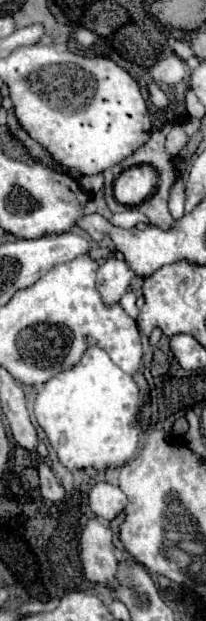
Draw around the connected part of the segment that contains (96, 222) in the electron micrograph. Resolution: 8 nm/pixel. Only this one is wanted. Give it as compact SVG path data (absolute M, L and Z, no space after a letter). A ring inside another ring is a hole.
M92 213L92 215L80 215L76 219L76 227L80 227L82 231L86 231L94 241L102 241L102 237L106 235L106 225L110 225L108 219L104 219L102 215L98 213Z

